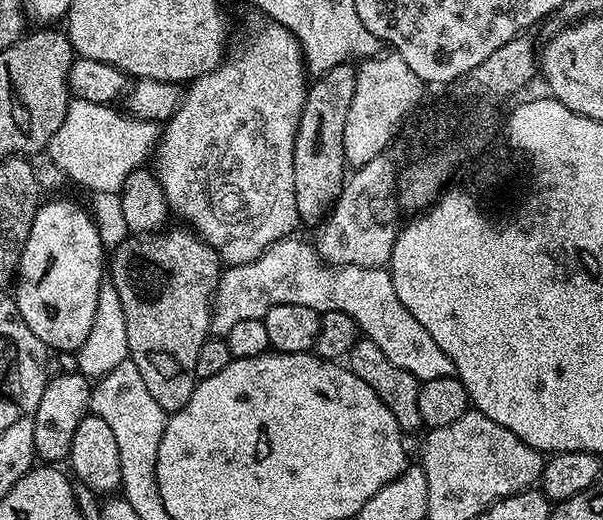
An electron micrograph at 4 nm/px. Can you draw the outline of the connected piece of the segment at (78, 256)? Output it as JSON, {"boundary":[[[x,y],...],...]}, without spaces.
{"boundary":[[[54,196],[51,202],[43,201],[39,205],[36,216],[32,220],[32,232],[28,232],[28,240],[24,244],[22,259],[18,265],[16,301],[20,316],[24,316],[24,324],[36,332],[36,336],[51,351],[77,352],[92,332],[93,320],[96,318],[97,298],[104,285],[104,260],[102,264],[102,237],[94,215],[85,205],[73,202],[70,198]]]}

